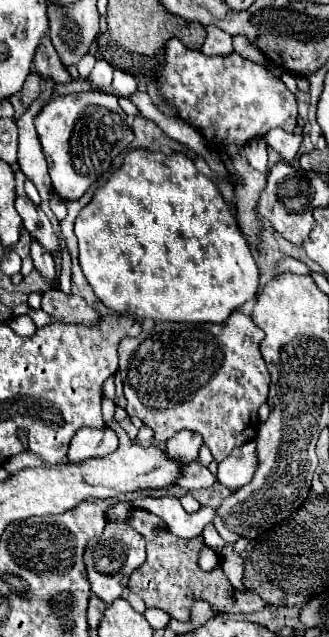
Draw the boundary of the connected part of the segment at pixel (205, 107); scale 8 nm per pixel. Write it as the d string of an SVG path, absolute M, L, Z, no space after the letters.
M172 38L166 44L166 66L160 74L160 90L170 100L170 104L178 108L178 116L188 120L192 126L198 126L202 136L214 146L220 144L244 146L252 138L262 138L272 128L282 128L286 132L292 132L296 128L298 112L294 94L268 68L250 62L240 54L208 58L200 50L190 50L178 38Z

